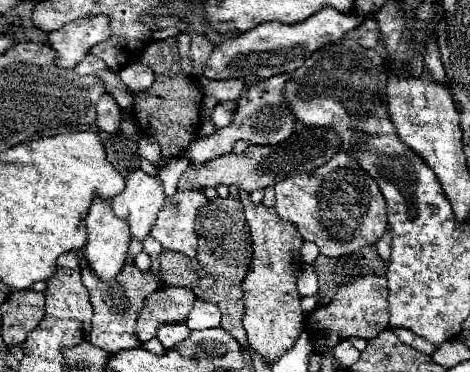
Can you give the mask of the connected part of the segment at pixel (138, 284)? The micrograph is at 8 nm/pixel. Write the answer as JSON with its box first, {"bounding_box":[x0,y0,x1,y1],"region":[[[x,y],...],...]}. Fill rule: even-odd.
{"bounding_box":[79,257,159,353],"region":[[[127,257],[123,271],[111,283],[99,283],[99,279],[95,279],[95,275],[91,275],[91,271],[87,271],[87,267],[83,267],[83,259],[79,259],[79,261],[81,261],[81,269],[83,269],[83,285],[87,287],[89,299],[93,305],[93,321],[91,321],[93,327],[91,327],[89,341],[107,353],[139,347],[141,341],[135,335],[135,323],[143,309],[145,299],[159,287],[159,277],[153,275],[151,271],[139,271],[135,267],[135,261],[131,257]]]}

